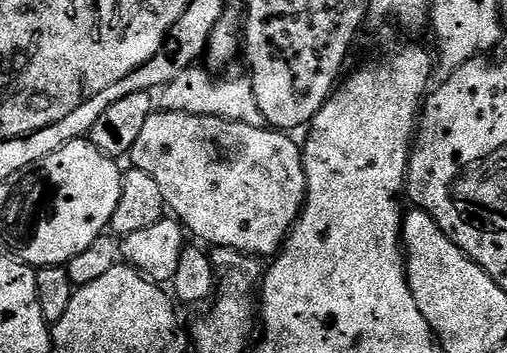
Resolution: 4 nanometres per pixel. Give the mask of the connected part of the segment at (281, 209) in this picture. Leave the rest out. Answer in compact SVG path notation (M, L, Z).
M155 110L154 114L144 121L144 126L140 128L140 133L136 137L136 145L132 145L128 156L129 166L135 171L148 173L152 181L156 181L160 188L160 197L164 197L169 214L179 220L191 236L195 235L203 244L210 243L211 248L226 247L230 251L245 253L250 255L270 255L274 257L283 250L287 235L290 234L298 216L302 214L302 206L306 204L306 174L302 164L302 147L294 144L289 134L277 129L267 129L265 126L253 127L247 123L227 123L224 119L216 117L204 117L203 115L189 115L183 111Z

